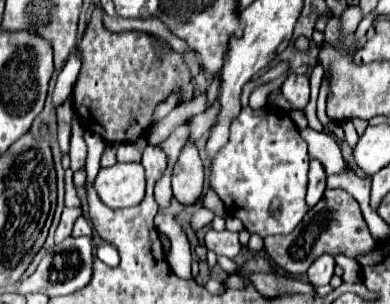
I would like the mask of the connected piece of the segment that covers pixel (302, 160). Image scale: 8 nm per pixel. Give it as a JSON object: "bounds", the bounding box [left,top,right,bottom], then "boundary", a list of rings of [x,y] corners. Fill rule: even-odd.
{"bounds":[210,106,310,238],"boundary":[[[246,106],[238,114],[238,118],[234,118],[234,122],[230,124],[228,144],[222,146],[218,150],[218,156],[212,158],[210,188],[224,202],[228,214],[240,218],[250,234],[258,234],[262,238],[270,234],[290,234],[308,212],[308,206],[304,202],[308,184],[308,164],[310,156],[306,150],[306,142],[298,134],[298,128],[288,116],[288,112],[276,106],[264,106],[258,110]]]}

